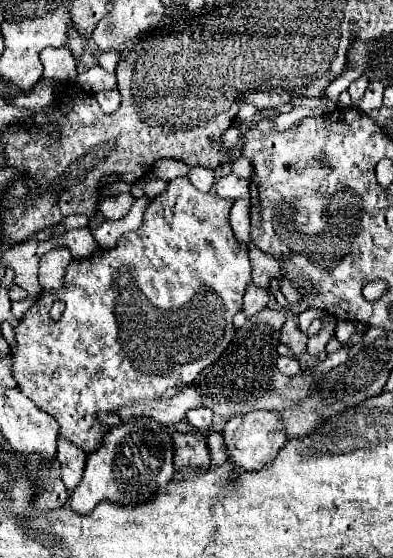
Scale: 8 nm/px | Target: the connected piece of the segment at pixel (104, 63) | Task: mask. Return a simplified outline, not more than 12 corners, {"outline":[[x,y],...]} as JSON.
{"outline":[[116,51],[103,52],[99,66],[115,73],[121,55]]}

